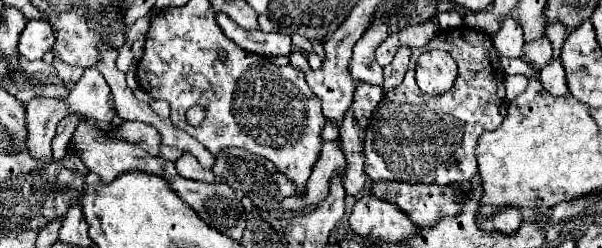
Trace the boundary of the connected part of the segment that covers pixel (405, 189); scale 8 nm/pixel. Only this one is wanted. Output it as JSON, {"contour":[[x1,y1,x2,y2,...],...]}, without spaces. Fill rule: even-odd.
{"contour":[[373,182,369,194,399,206,413,224,439,222,439,218,459,214,463,202,455,202,451,186,435,184,405,184,405,182]]}

